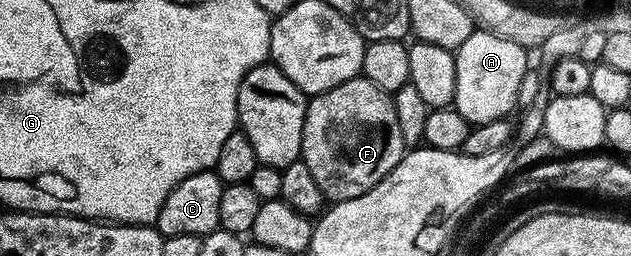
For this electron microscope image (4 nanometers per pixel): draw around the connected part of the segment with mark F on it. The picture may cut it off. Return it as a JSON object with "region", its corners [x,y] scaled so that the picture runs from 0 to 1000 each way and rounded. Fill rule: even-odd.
{"region":[[[577,297],[552,313],[512,367],[499,367],[487,395],[475,629],[485,645],[488,672],[494,672],[494,703],[501,703],[507,750],[525,793],[577,766],[583,734],[609,703],[609,688],[615,688],[615,672],[628,656],[639,598],[637,520],[628,469],[620,371],[596,328],[590,328]]]}

